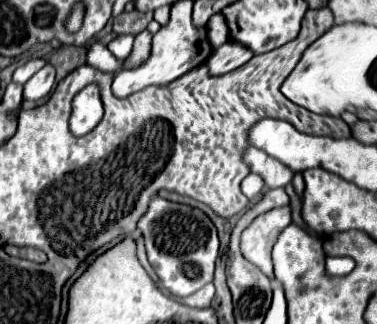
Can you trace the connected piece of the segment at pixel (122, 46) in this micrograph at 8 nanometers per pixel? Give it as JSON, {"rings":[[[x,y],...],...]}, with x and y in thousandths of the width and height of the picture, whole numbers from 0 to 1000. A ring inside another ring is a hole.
{"rings":[[[318,108],[318,114],[308,114],[308,120],[286,139],[286,151],[292,151],[313,182],[345,176],[350,145],[355,145],[355,108]]]}

